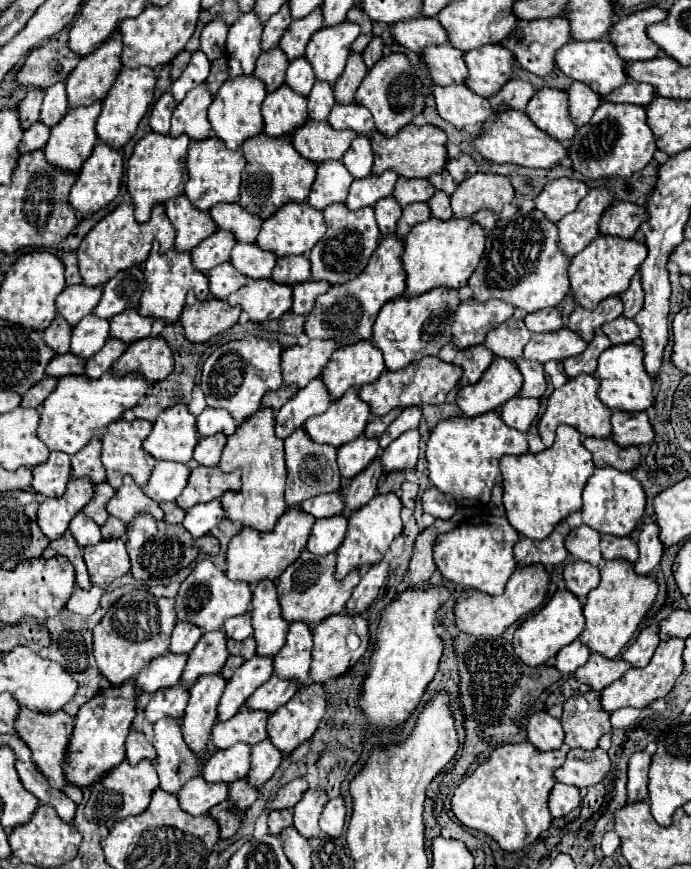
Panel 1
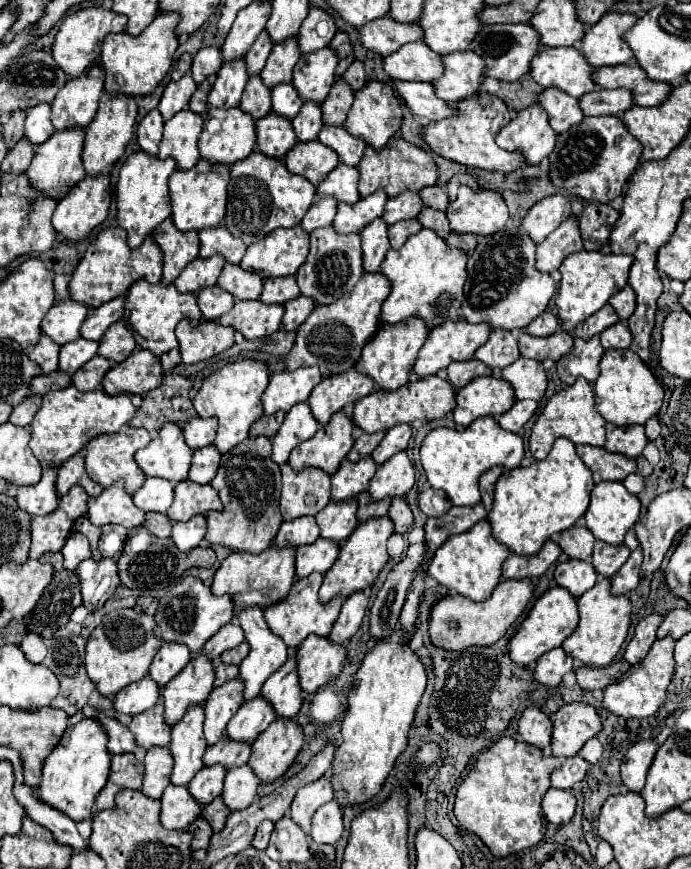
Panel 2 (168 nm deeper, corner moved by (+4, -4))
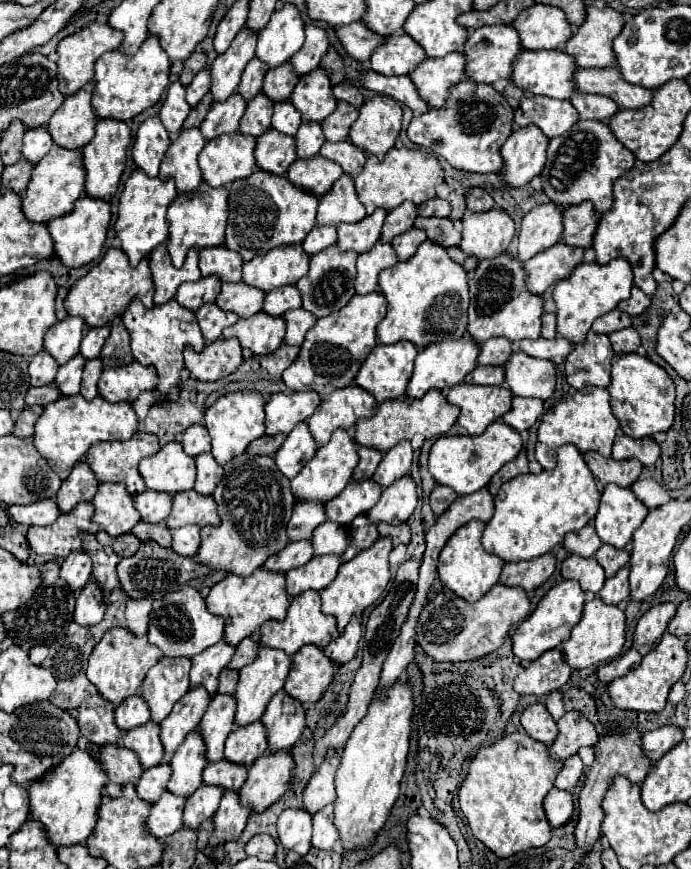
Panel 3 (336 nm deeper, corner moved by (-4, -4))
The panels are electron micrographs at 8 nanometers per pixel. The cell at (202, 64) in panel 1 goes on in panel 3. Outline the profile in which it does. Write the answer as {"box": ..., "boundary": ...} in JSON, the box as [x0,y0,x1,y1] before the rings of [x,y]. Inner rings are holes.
{"box":[159,81,191,133],"boundary":[[[179,81],[169,85],[167,99],[159,113],[159,119],[169,133],[179,133],[183,127],[183,121],[187,119],[187,115],[191,111],[191,105],[185,101],[185,93],[187,93],[187,89]]]}

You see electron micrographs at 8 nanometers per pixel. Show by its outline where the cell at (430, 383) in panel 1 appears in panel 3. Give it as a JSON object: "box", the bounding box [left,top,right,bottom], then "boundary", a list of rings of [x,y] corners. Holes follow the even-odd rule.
{"box":[355,389,459,451],"boundary":[[[429,389],[421,399],[409,399],[409,397],[401,397],[401,399],[391,399],[391,401],[383,401],[375,415],[369,419],[359,419],[355,425],[355,441],[371,447],[371,449],[379,449],[379,451],[387,451],[393,445],[397,445],[403,439],[413,439],[415,433],[421,433],[423,437],[437,437],[437,435],[445,435],[453,423],[459,417],[459,407],[451,405],[443,393],[439,389]]]}

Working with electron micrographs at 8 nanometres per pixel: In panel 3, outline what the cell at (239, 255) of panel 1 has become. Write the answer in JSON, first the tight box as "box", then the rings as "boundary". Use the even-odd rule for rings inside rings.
{"box":[217,283,265,317],"boundary":[[[223,283],[221,293],[217,297],[217,305],[225,311],[233,311],[239,317],[251,317],[261,311],[265,293],[261,289],[253,289],[251,285],[239,283]]]}

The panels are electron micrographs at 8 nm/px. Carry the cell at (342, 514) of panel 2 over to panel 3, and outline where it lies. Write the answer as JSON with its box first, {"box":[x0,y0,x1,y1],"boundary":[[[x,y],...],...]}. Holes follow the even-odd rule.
{"box":[311,521,351,555],"boundary":[[[325,521],[315,529],[311,541],[315,547],[315,555],[327,555],[327,553],[343,555],[351,543],[351,537],[345,525],[335,525],[331,521]]]}

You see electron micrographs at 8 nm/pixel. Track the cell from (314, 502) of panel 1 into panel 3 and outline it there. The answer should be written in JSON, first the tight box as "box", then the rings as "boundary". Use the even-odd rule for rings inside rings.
{"box":[263,539,313,573],"boundary":[[[305,539],[305,541],[293,541],[293,543],[289,543],[285,549],[275,553],[275,557],[269,557],[263,565],[269,571],[281,571],[281,573],[285,573],[287,569],[305,565],[311,559],[313,559],[313,543],[309,539]]]}

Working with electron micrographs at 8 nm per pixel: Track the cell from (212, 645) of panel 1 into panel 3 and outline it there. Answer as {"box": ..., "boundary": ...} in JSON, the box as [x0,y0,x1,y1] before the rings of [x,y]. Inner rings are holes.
{"box":[161,687,211,763],"boundary":[[[193,687],[185,693],[183,699],[179,699],[169,713],[167,719],[161,721],[161,741],[165,747],[163,761],[169,763],[173,757],[173,751],[179,747],[179,743],[185,739],[185,735],[199,727],[199,721],[203,713],[207,711],[211,703],[211,695],[207,695],[207,689]]]}

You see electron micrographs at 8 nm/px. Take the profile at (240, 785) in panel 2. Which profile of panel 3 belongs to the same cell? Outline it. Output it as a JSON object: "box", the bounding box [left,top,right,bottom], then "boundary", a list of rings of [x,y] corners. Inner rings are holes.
{"box":[209,789,251,845],"boundary":[[[227,789],[221,799],[221,805],[213,817],[215,819],[215,833],[209,843],[219,845],[219,843],[225,843],[231,839],[239,839],[241,831],[245,829],[249,813],[251,813],[251,809],[241,803],[239,791]]]}

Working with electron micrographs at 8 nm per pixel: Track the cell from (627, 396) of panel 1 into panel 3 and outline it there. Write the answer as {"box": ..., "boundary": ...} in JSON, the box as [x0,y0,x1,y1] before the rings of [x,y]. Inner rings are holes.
{"box":[607,353,675,439],"boundary":[[[625,353],[613,357],[611,369],[611,383],[607,387],[611,393],[611,409],[613,415],[619,419],[621,429],[625,435],[633,439],[651,437],[657,431],[667,431],[673,425],[675,417],[675,385],[667,371],[647,357],[637,353]]]}

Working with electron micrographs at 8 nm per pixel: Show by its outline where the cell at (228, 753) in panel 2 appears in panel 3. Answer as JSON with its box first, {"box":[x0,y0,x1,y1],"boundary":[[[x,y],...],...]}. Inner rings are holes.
{"box":[203,761,247,789],"boundary":[[[215,761],[207,763],[203,771],[203,783],[207,785],[221,785],[225,789],[239,789],[247,779],[247,765],[233,765],[233,761]]]}

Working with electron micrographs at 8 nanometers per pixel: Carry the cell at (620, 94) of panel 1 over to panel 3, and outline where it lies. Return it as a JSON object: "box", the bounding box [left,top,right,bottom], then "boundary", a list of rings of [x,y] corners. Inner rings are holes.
{"box":[571,93,619,121],"boundary":[[[575,93],[571,97],[573,107],[579,111],[581,119],[597,119],[597,121],[611,121],[611,117],[619,111],[619,105],[603,95],[589,95],[589,93]]]}

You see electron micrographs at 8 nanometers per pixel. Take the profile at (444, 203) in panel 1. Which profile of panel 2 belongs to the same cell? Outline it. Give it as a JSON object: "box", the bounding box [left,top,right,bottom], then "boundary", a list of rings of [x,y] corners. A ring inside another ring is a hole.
{"box":[417,209,451,237],"boundary":[[[423,209],[419,215],[417,215],[419,223],[427,229],[433,229],[439,237],[447,237],[451,233],[449,225],[447,225],[447,215],[443,211],[435,211],[435,209]]]}

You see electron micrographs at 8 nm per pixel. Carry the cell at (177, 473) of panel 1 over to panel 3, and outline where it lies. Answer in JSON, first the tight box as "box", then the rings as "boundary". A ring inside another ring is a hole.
{"box":[135,491,173,523],"boundary":[[[143,491],[135,497],[135,509],[141,513],[141,519],[147,523],[163,523],[171,513],[173,497],[167,491]]]}

